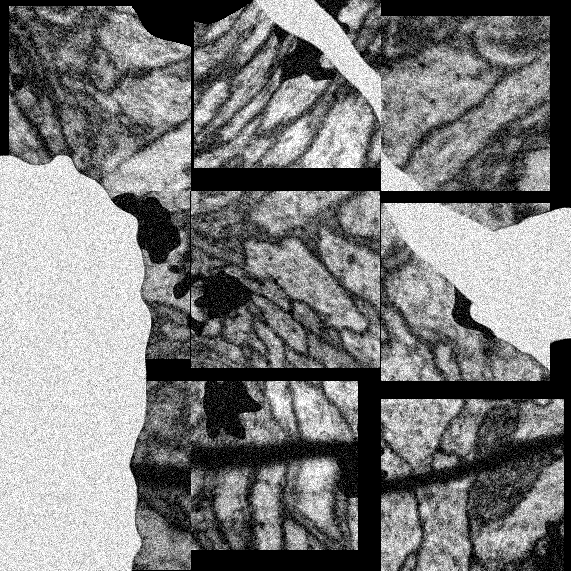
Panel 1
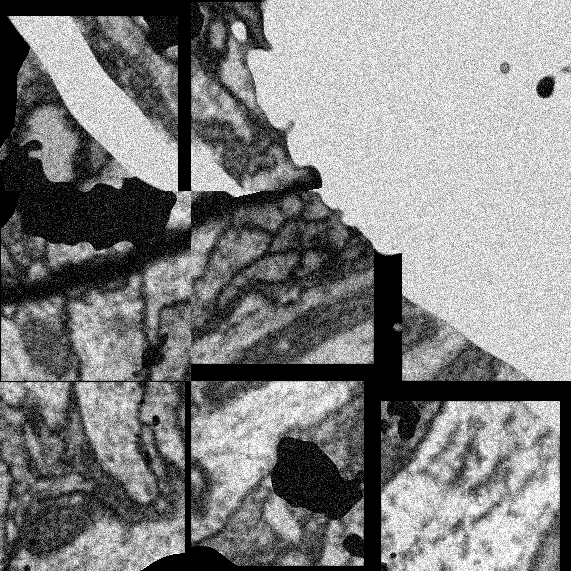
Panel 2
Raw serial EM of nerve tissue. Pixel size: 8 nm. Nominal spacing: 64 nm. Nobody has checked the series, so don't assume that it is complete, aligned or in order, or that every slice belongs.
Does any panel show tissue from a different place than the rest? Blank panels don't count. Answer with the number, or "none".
none

